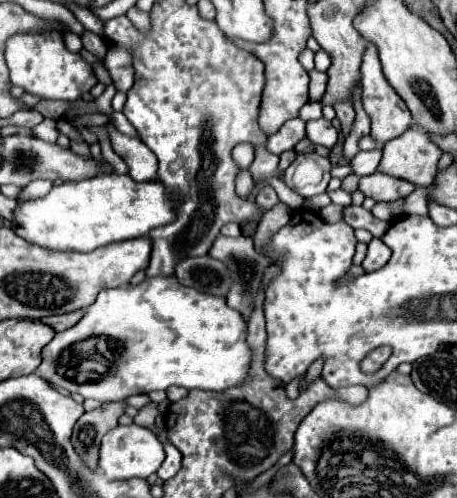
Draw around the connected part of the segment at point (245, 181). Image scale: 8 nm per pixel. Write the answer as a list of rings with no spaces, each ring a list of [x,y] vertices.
[[[240,171],[238,177],[236,177],[236,193],[238,193],[240,197],[246,197],[252,189],[254,189],[252,177],[250,177],[246,171]]]

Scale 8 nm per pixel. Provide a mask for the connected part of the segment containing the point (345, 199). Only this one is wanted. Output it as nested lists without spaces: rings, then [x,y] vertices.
[[[342,188],[336,191],[328,192],[328,195],[331,198],[332,203],[334,204],[346,207],[352,203],[351,194],[344,191]]]

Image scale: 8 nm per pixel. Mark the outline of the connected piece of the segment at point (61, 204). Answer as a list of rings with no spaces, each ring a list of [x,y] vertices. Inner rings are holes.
[[[96,175],[82,181],[68,181],[62,185],[54,185],[48,195],[28,201],[18,201],[14,209],[14,217],[10,221],[12,231],[28,243],[34,243],[48,251],[94,251],[96,247],[136,239],[148,235],[150,229],[172,223],[174,205],[168,201],[164,185],[160,181],[150,183],[136,183],[130,175]]]

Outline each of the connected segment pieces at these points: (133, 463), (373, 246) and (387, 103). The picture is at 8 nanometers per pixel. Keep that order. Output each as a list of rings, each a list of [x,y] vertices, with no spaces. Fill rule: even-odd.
[[[132,423],[128,427],[118,425],[116,429],[112,429],[104,435],[102,445],[100,445],[100,463],[98,465],[108,479],[116,481],[116,479],[132,479],[132,477],[146,479],[148,475],[158,471],[162,461],[164,461],[164,449],[162,449],[160,439],[150,429]]]
[[[372,239],[368,243],[366,259],[362,261],[364,271],[378,271],[378,269],[382,269],[390,261],[390,255],[392,255],[392,249],[388,245],[384,245],[380,239]]]
[[[368,45],[368,49],[364,51],[360,73],[362,73],[362,103],[364,103],[364,111],[368,113],[368,117],[372,121],[370,137],[378,145],[384,145],[384,143],[400,137],[404,131],[408,131],[408,127],[412,125],[410,111],[408,111],[406,103],[396,95],[396,91],[384,79],[382,65],[380,65],[380,59],[378,59],[378,51],[376,51],[374,45]]]

